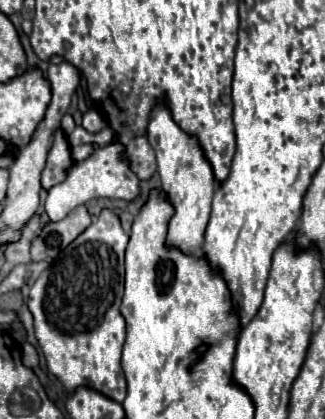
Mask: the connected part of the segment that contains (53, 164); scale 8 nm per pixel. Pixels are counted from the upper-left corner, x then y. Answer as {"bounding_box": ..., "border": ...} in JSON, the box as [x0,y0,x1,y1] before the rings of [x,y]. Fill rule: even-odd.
{"bounding_box":[42,130,74,188],"border":[[[58,130],[56,136],[54,136],[52,150],[48,154],[46,168],[42,172],[42,186],[44,188],[52,188],[54,184],[60,184],[66,178],[66,170],[72,164],[74,162],[70,158],[70,144],[66,140],[66,134],[62,130]]]}

